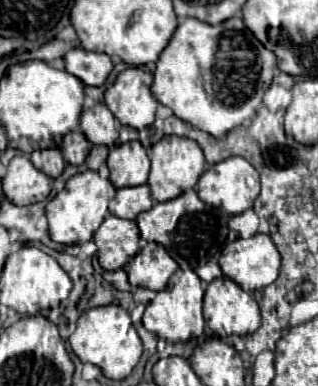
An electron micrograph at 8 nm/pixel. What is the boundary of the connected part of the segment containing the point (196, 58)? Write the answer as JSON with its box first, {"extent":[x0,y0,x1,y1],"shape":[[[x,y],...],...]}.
{"extent":[152,18,276,138],"shape":[[[186,18],[158,58],[152,88],[158,102],[172,108],[180,120],[222,138],[256,114],[274,70],[276,56],[250,34],[240,18],[230,18],[218,26]]]}

